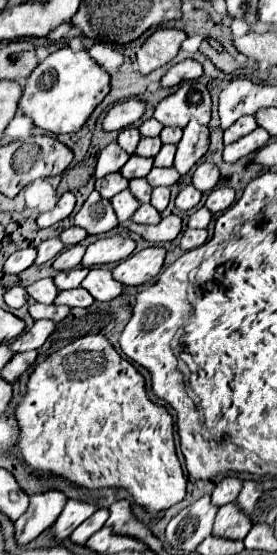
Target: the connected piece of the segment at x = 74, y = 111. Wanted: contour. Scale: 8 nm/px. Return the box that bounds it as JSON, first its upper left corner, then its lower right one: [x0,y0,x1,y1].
[18,46,110,134]

